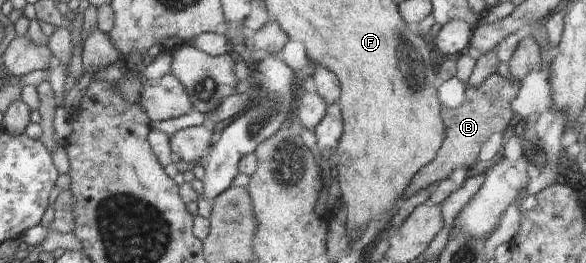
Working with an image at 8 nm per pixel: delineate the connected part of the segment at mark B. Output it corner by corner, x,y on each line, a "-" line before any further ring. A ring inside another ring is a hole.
496,73
487,77
479,86
468,85
464,101
457,108
450,109
441,105
441,116
445,127
442,147
437,151
436,157
414,175
402,198
418,194
421,190
435,188
442,179
450,179
449,175
454,170
472,168
472,165
479,160
478,153
482,145
494,133
503,133
510,119
514,117
510,102
516,97
519,88
520,84
510,83

